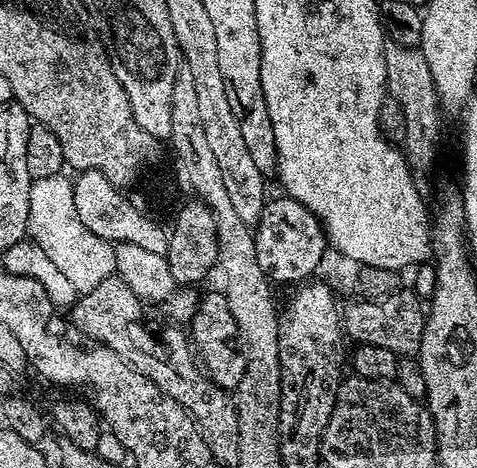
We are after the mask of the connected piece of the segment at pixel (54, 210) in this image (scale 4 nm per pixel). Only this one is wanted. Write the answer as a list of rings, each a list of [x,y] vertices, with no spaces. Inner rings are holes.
[[[59,174],[40,178],[30,185],[28,202],[28,236],[44,250],[52,265],[68,278],[78,294],[91,292],[104,278],[115,275],[114,244],[102,239],[97,232],[90,232],[80,222],[74,205],[74,186],[71,177]]]

